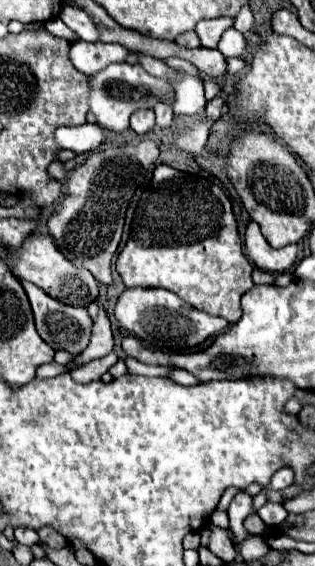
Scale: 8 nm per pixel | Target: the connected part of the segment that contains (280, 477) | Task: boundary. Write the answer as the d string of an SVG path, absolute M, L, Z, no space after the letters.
M282 468L272 476L270 486L267 490L283 490L293 484L293 478L293 470Z

